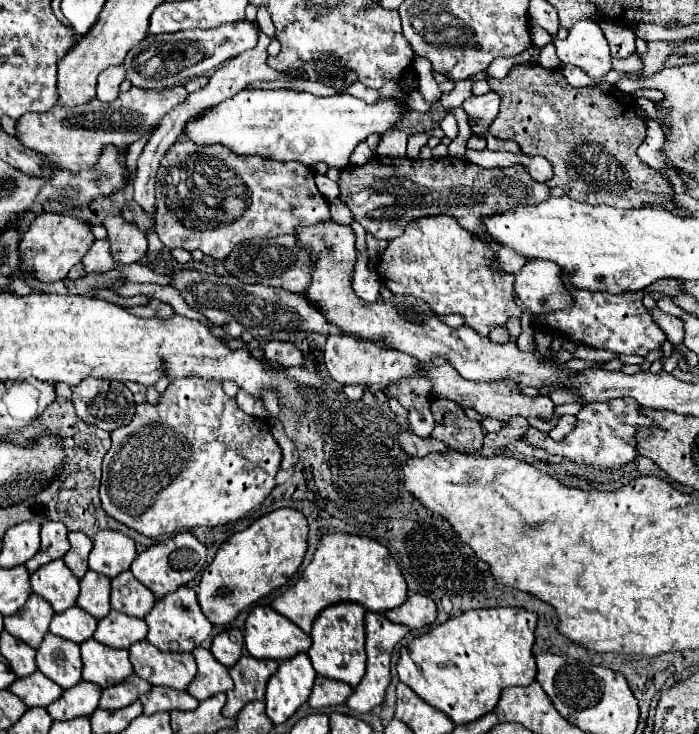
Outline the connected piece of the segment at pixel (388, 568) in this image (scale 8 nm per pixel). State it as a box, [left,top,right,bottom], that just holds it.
[271,533,405,633]

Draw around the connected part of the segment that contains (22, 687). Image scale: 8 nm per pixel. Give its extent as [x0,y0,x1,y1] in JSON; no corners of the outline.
[9,671,63,707]

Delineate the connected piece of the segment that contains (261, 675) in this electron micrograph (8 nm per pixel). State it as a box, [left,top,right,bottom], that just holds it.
[223,655,277,717]

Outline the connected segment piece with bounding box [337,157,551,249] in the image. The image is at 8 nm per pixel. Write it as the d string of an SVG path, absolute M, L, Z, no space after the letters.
M373 157L361 167L345 167L337 179L337 185L343 203L353 211L363 229L377 239L389 241L399 237L403 227L419 217L449 213L459 221L461 227L481 237L485 243L495 245L495 249L499 245L493 241L493 237L489 237L489 233L485 233L481 217L503 213L505 209L513 209L517 205L537 205L551 197L549 187L533 181L521 167L483 169L455 157L429 161L407 157Z

